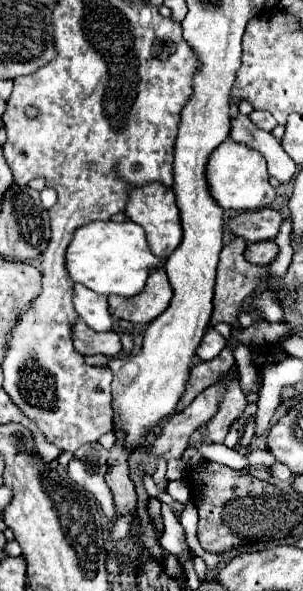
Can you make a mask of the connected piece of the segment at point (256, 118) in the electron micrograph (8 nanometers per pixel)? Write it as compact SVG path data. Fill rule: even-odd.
M255 110L255 112L249 114L249 118L253 120L253 124L257 124L259 128L263 128L267 132L271 132L277 126L277 122L275 122L275 118L273 118L271 112L259 112L259 110Z

